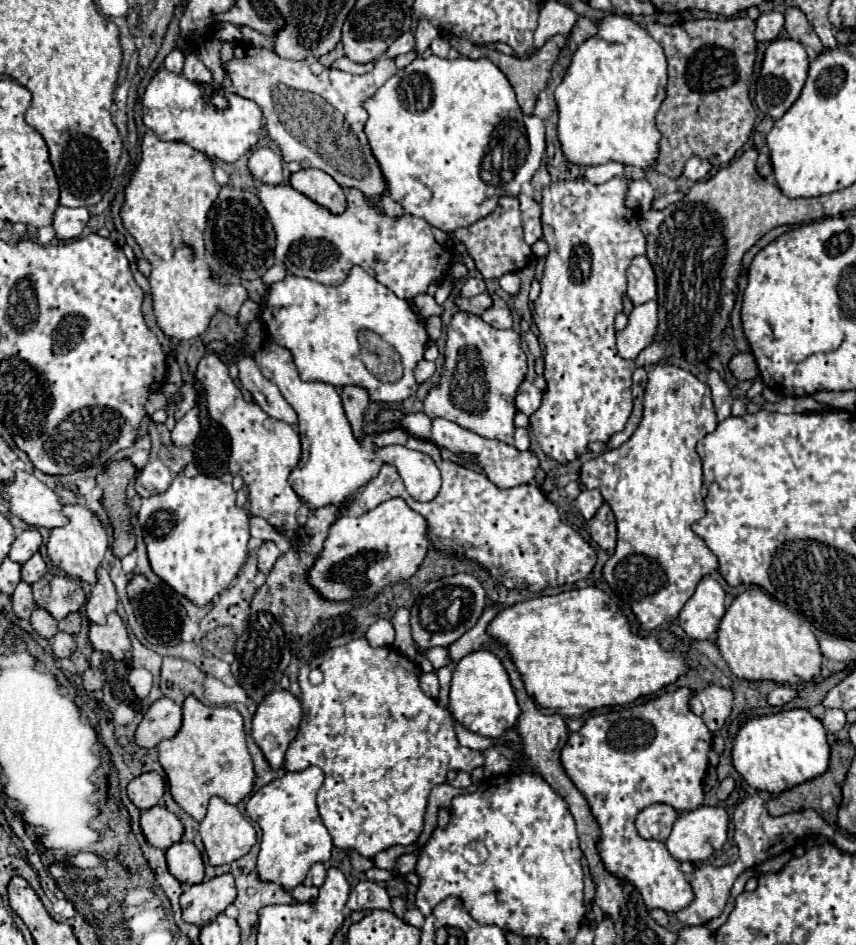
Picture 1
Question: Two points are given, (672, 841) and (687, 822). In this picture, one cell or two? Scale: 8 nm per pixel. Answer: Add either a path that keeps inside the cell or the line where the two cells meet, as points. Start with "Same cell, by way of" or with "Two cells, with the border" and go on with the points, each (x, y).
Same cell, by way of (678, 831)

